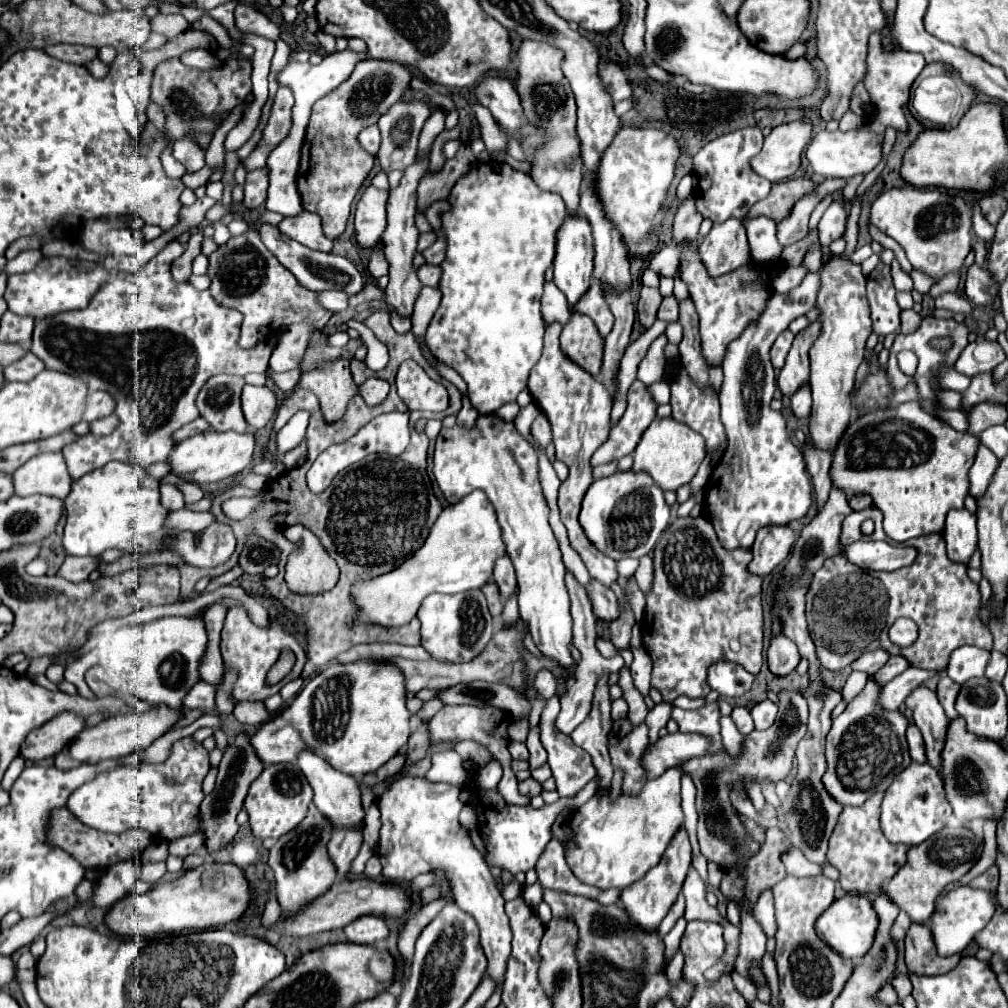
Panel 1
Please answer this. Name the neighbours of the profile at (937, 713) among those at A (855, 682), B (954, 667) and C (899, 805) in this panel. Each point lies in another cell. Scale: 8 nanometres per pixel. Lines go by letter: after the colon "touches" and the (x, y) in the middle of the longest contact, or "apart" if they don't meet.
A: apart
B: apart
C: touches (932, 766)

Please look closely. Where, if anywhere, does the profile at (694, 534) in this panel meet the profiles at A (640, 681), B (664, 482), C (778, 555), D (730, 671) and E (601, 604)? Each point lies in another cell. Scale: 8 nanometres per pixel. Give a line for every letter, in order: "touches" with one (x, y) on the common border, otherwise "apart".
A: touches (648, 654)
B: apart
C: touches (748, 563)
D: touches (727, 661)
E: apart

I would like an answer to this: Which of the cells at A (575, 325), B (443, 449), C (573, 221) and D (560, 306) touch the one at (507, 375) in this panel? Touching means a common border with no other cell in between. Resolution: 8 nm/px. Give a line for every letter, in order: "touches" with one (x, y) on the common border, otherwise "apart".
A: apart
B: touches (487, 414)
C: touches (556, 240)
D: touches (540, 304)

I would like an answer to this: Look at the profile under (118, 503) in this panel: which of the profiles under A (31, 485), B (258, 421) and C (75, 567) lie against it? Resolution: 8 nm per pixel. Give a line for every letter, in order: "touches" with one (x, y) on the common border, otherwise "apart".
A: touches (70, 490)
B: apart
C: touches (82, 557)

